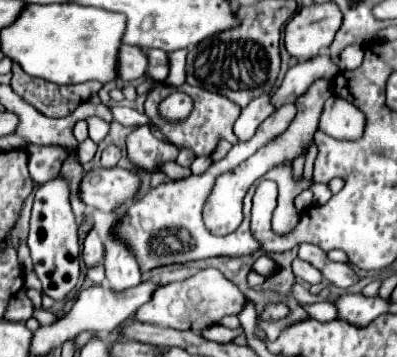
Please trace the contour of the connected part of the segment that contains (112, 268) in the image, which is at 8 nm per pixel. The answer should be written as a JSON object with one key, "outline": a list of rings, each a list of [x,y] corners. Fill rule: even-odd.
{"outline":[[[109,232],[105,238],[105,270],[107,284],[113,290],[125,290],[141,282],[141,272],[133,252],[125,242],[117,240],[113,232]]]}

